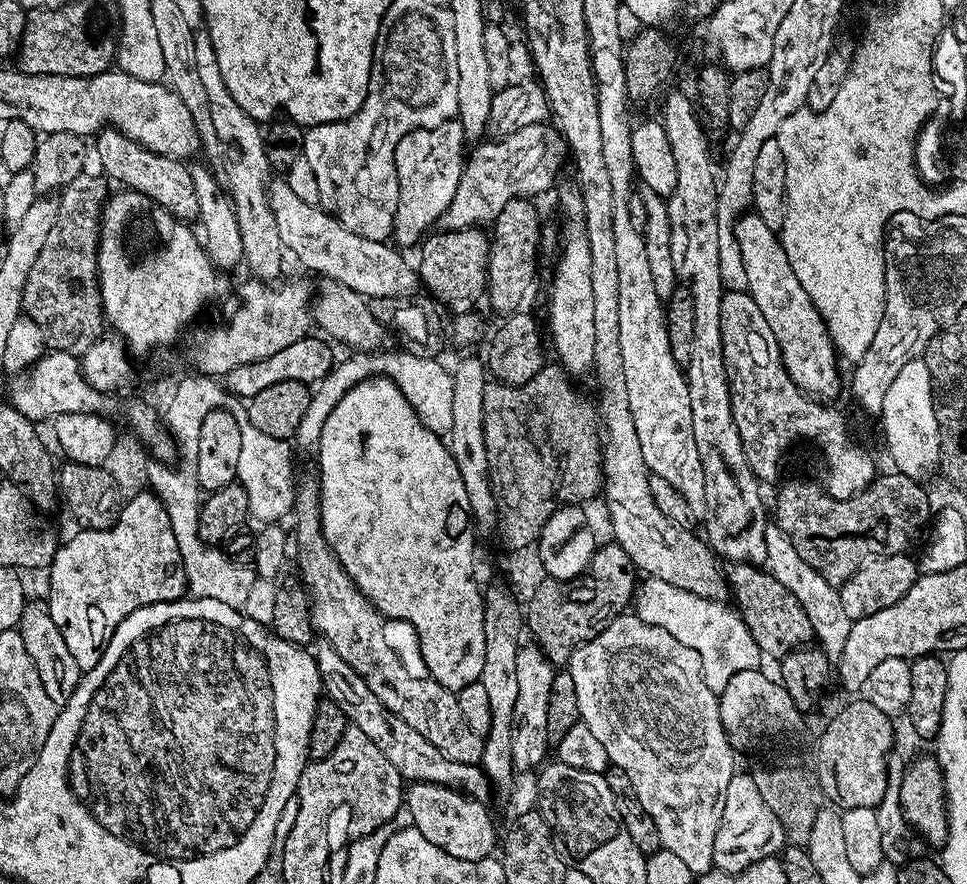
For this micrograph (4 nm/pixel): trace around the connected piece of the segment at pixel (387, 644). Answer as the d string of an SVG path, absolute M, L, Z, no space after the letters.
M301 479L296 486L296 501L292 507L294 517L296 516L296 536L294 532L294 556L296 552L296 564L298 575L306 585L308 599L312 602L312 622L317 633L325 636L327 643L338 652L338 655L348 666L353 668L367 686L376 694L376 697L391 713L402 718L408 726L417 730L427 741L437 747L442 754L451 761L460 762L463 765L480 764L482 750L484 749L484 736L473 727L471 721L461 708L460 699L457 693L442 686L432 677L425 673L416 674L411 667L419 665L420 659L420 639L410 626L410 622L405 620L390 620L383 616L377 608L373 608L372 601L367 600L358 590L358 586L346 574L342 562L332 552L332 547L326 542L324 531L322 530L322 518L320 517L320 481Z

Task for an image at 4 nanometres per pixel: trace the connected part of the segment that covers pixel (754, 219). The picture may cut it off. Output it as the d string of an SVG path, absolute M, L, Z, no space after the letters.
M745 214L736 222L736 237L738 246L742 249L742 262L746 266L746 282L748 283L746 291L752 295L754 302L758 302L758 310L766 314L766 322L770 322L770 330L774 330L774 338L778 338L782 360L790 378L813 400L835 401L832 399L840 392L840 368L836 365L838 351L832 342L827 325L824 324L823 316L814 306L810 294L802 290L802 282L798 282L798 274L794 274L786 258L786 250L780 244L778 233L770 230L770 226L766 226L766 222L762 222L760 216Z

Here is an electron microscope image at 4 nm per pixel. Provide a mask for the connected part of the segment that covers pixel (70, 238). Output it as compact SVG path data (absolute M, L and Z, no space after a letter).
M80 172L61 189L56 221L28 272L22 296L23 313L45 328L45 345L50 350L62 350L77 356L84 354L103 337L106 328L97 274L97 250L100 248L100 222L104 204L110 195L110 184L103 175L94 176L90 172Z

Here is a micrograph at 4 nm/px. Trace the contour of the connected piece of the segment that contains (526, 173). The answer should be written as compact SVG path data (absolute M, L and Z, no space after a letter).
M545 122L534 126L522 126L522 130L514 130L514 134L493 139L491 142L479 143L476 153L464 165L464 173L460 176L458 190L452 196L450 206L440 216L439 227L449 232L457 232L463 228L484 226L495 221L503 208L515 200L536 198L539 192L544 192L552 183L557 183L556 175L566 160L566 141L551 123Z

